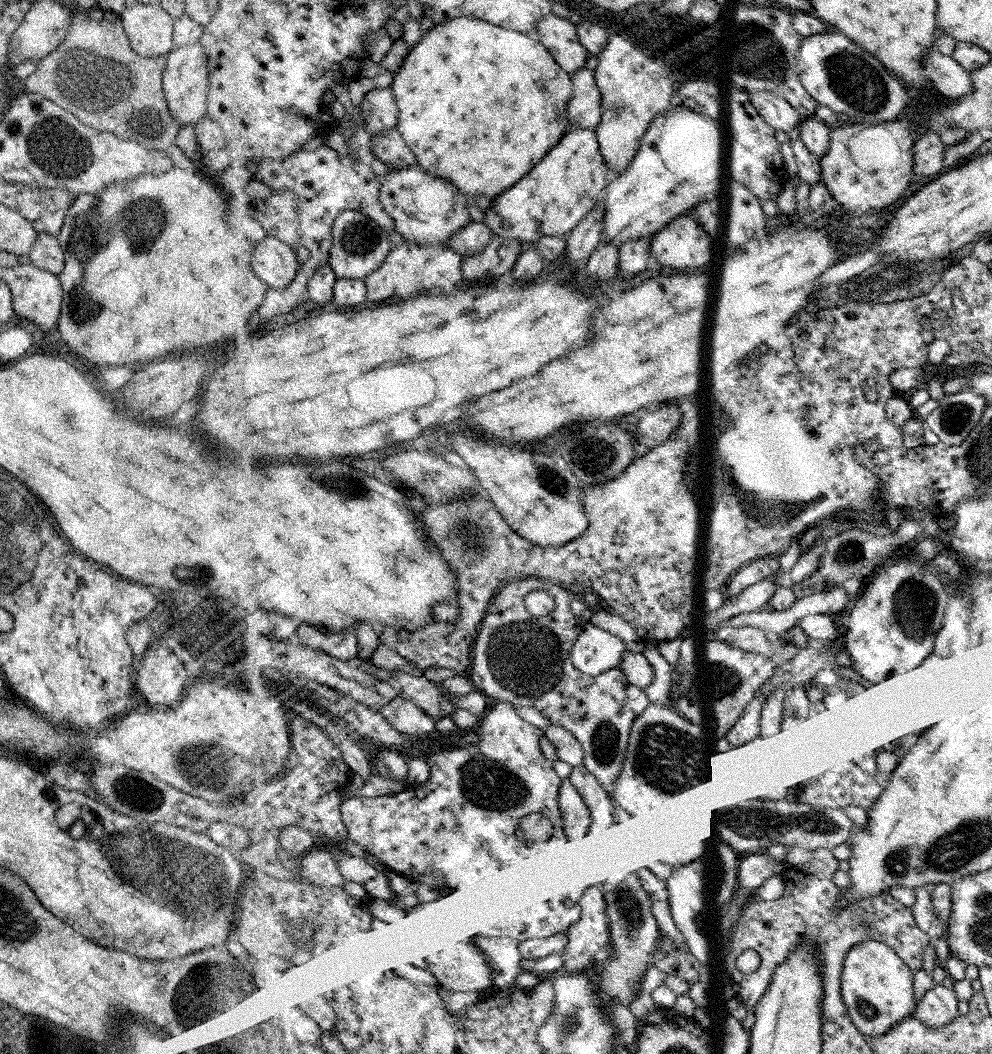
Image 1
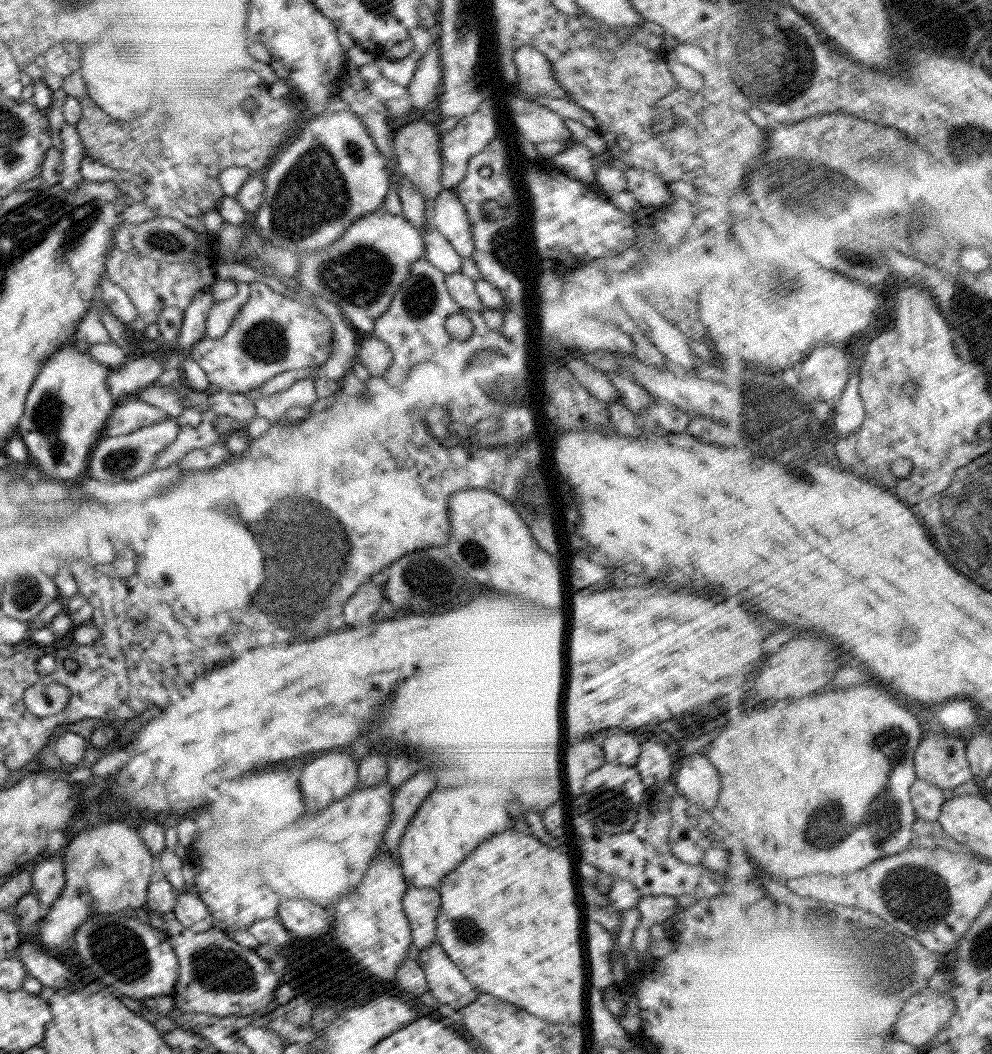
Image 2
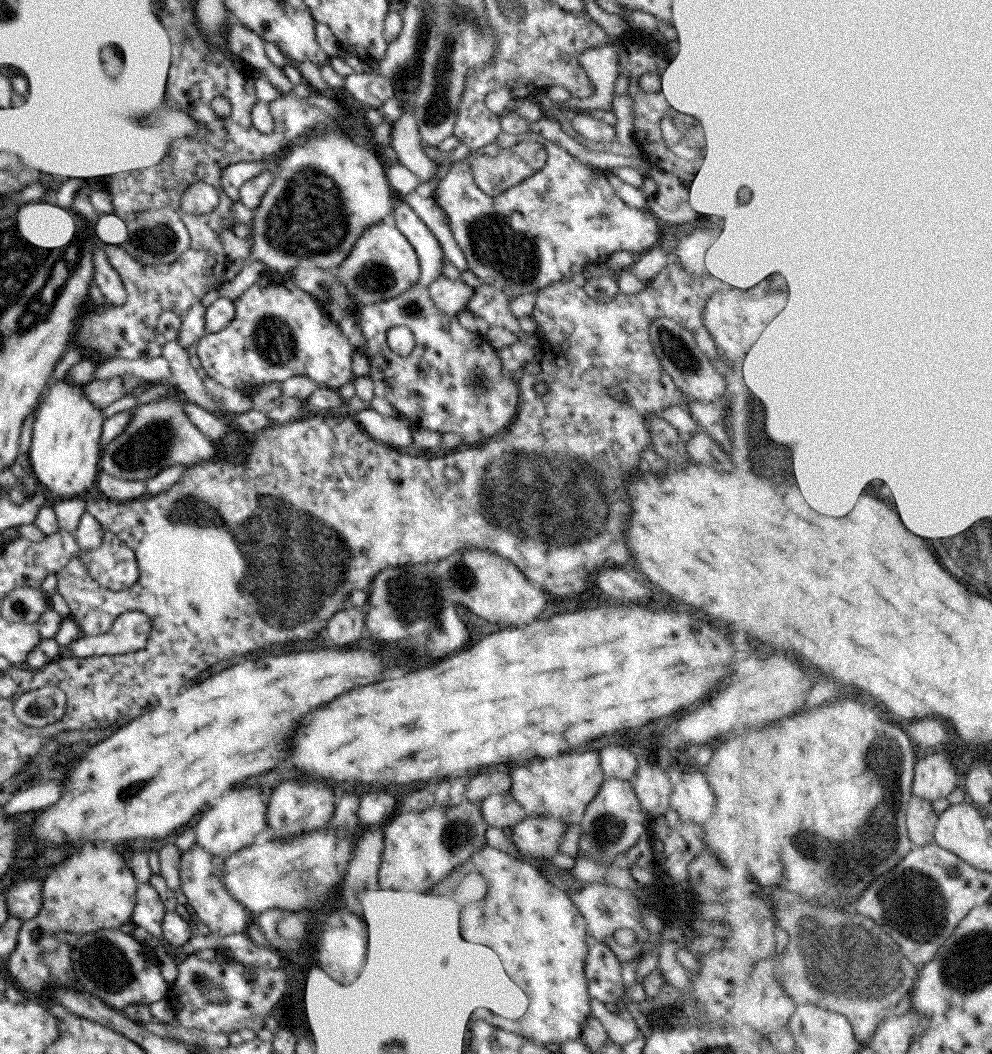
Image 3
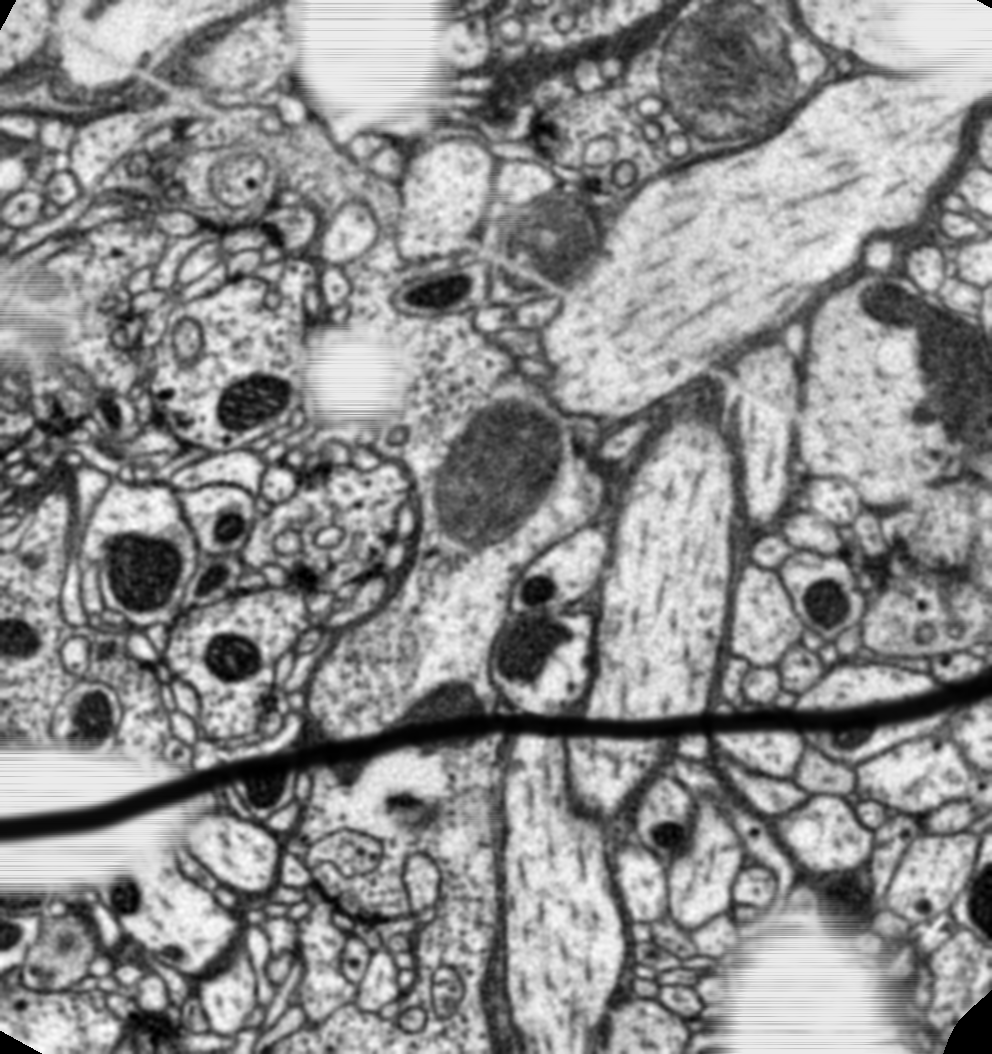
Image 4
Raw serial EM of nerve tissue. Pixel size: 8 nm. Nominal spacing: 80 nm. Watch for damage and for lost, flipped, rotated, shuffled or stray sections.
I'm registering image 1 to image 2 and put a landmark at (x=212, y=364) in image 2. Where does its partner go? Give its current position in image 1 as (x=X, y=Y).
(x=754, y=660)

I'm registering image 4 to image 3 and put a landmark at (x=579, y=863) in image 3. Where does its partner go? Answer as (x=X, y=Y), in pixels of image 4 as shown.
(x=837, y=635)

